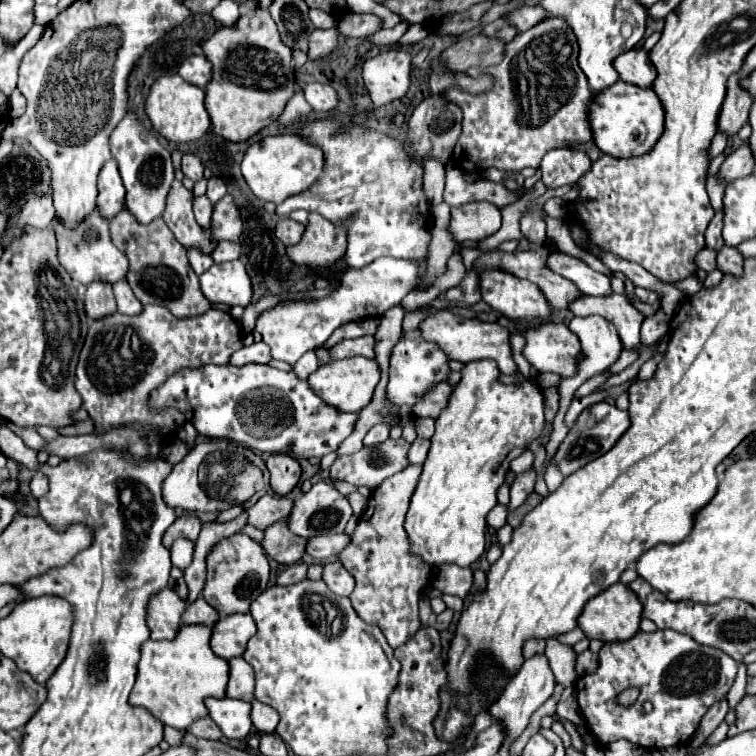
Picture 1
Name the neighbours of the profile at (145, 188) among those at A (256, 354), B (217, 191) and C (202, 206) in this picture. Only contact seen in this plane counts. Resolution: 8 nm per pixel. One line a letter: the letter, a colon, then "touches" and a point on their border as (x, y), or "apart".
A: apart
B: apart
C: apart

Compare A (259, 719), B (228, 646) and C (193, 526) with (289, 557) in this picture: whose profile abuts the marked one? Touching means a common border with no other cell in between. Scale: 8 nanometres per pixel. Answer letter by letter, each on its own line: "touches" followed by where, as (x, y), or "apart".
A: apart
B: apart
C: apart

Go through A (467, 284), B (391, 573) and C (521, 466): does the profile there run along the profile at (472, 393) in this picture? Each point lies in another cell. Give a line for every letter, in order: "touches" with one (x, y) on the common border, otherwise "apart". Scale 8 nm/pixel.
A: apart
B: touches (404, 524)
C: touches (516, 457)

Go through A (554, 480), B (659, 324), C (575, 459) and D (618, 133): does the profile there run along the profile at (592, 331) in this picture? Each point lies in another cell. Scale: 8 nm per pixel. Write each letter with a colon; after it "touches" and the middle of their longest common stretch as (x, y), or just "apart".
A: touches (548, 461)
B: apart
C: touches (563, 440)
D: apart

